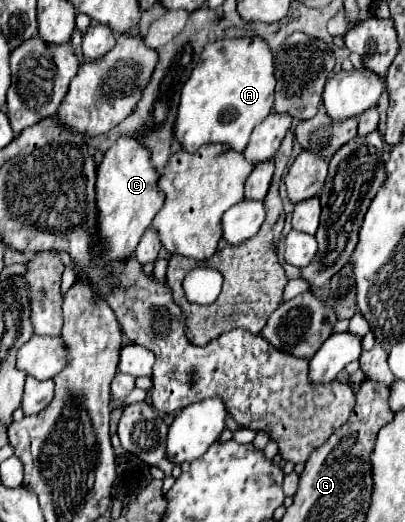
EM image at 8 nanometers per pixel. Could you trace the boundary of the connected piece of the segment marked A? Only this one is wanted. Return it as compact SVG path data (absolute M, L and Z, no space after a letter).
M222 39L204 47L200 61L182 87L176 139L190 153L206 143L226 143L236 151L244 151L252 129L272 113L274 85L274 55L264 39Z

